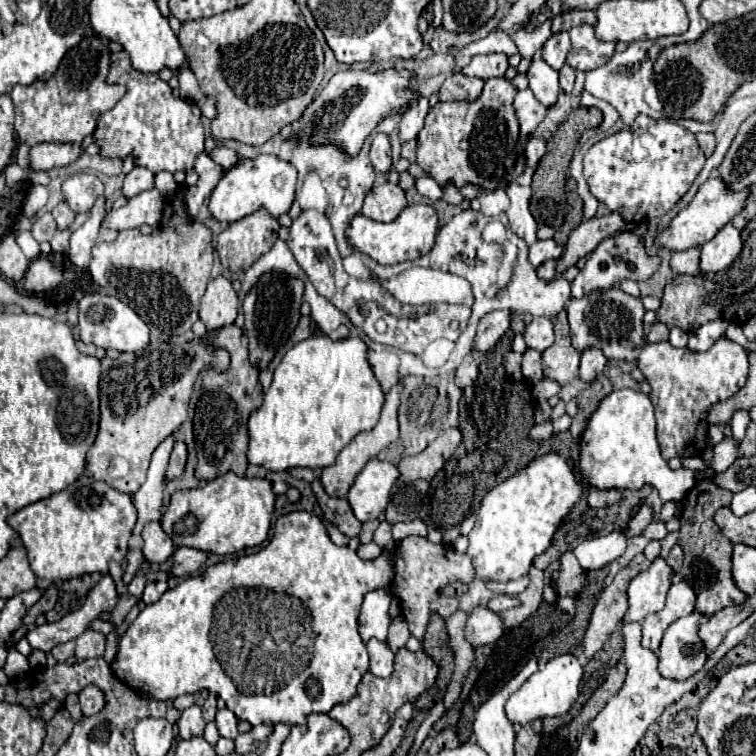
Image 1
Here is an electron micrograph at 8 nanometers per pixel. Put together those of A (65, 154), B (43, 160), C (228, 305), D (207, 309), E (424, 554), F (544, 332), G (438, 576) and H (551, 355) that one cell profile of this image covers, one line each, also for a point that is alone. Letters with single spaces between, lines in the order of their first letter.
A B
C D
E G
F
H

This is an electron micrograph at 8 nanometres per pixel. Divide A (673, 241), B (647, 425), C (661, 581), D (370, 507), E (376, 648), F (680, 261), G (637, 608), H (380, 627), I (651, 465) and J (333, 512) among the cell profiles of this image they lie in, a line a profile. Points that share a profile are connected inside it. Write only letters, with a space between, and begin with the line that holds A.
A
B I
C G
D
E
F
H
J

